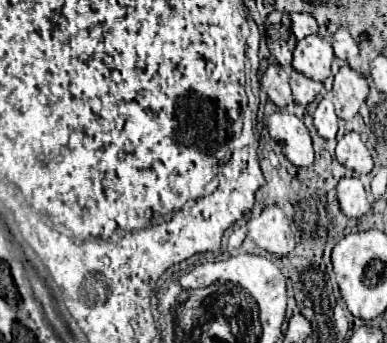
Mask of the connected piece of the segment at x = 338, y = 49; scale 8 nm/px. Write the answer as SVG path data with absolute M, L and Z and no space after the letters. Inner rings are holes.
M338 28L332 34L332 48L334 48L334 54L342 60L348 60L350 56L358 56L358 46L346 28Z

